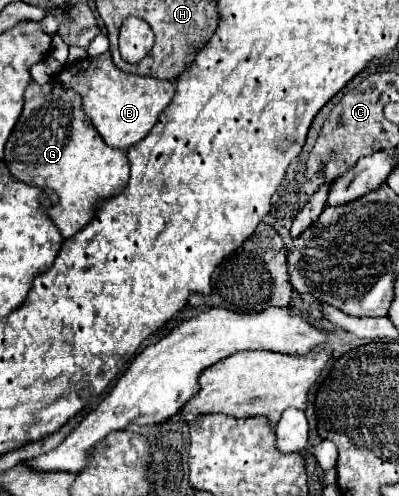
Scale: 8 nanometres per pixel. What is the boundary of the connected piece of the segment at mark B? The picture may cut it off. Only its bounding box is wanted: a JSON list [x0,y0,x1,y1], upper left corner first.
[58,52,176,150]

